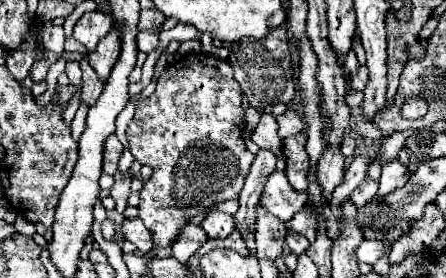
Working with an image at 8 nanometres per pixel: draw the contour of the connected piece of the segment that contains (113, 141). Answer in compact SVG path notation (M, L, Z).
M111 135L103 147L103 173L107 173L107 175L117 173L117 163L119 163L121 153L123 153L121 141L115 135Z

